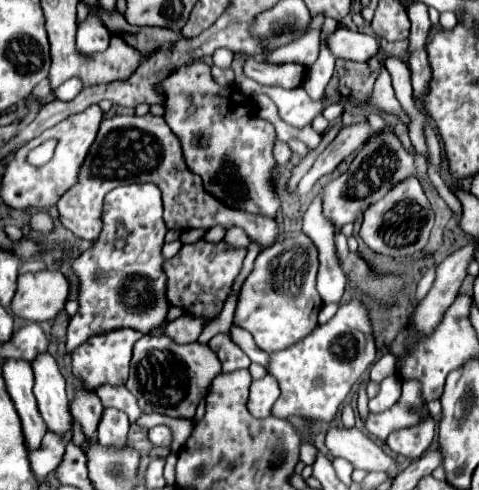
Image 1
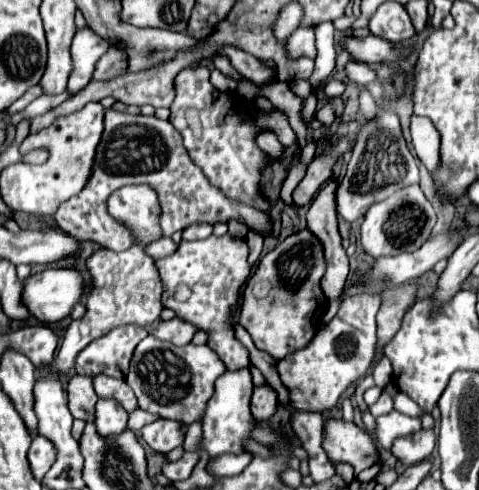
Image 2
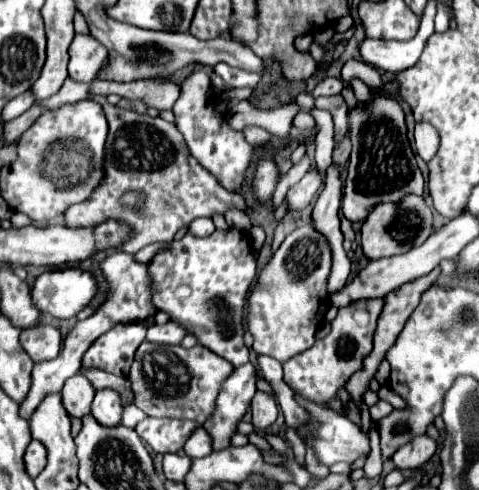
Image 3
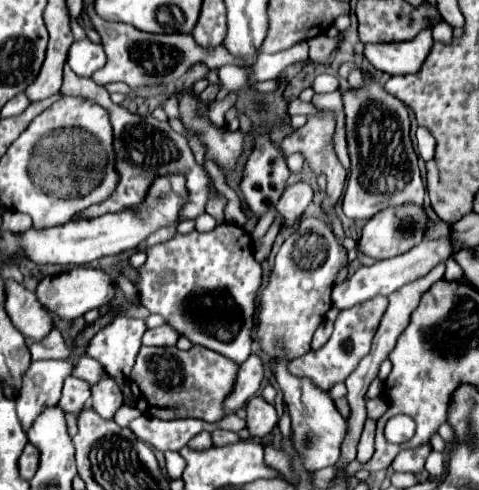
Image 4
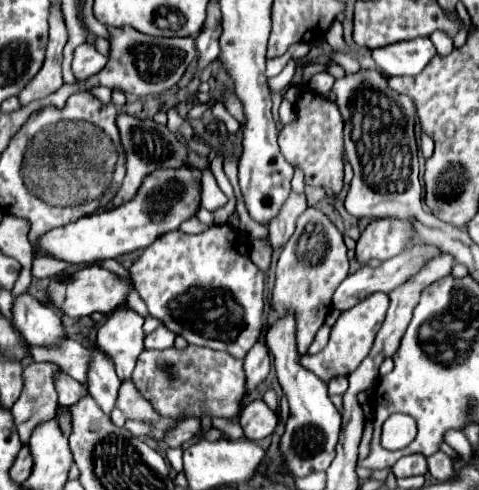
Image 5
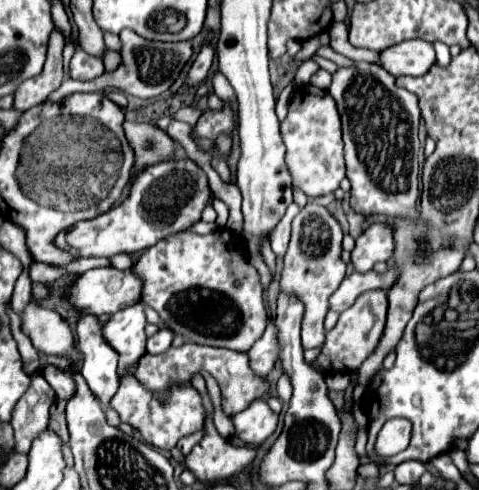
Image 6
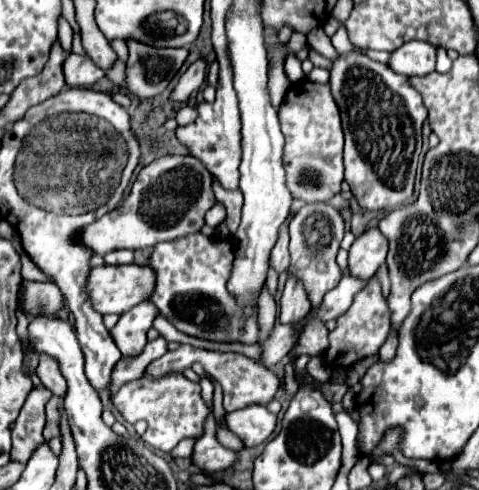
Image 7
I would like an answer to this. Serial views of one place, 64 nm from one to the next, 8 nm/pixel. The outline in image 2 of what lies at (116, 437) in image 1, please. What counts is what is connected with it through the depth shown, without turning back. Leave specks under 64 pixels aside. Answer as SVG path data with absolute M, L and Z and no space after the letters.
M100 400L100 404L96 404L94 424L100 436L108 438L122 434L126 430L126 422L128 422L128 412L124 412L120 404L112 404L112 400Z

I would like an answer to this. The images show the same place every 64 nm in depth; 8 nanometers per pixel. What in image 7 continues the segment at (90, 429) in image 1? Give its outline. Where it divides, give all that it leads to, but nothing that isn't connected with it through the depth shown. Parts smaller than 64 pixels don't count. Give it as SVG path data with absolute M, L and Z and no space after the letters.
M40 354L40 364L36 368L36 374L42 380L42 384L48 390L52 390L54 396L64 396L66 394L68 384L66 384L66 378L62 376L62 372L60 372L60 368L58 368L54 358Z

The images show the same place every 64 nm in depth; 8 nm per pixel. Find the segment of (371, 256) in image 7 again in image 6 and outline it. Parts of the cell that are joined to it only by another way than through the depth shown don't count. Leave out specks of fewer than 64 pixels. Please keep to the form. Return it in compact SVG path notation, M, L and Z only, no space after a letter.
M388 222L370 224L352 250L352 264L358 272L368 272L376 262L388 262L394 252L394 232Z

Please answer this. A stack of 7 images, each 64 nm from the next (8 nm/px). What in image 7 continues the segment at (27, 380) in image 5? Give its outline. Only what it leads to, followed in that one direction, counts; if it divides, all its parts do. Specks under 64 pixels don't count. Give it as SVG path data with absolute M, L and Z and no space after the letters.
M40 384L34 386L32 392L28 394L28 400L24 402L14 428L12 428L12 460L20 460L22 464L28 462L28 456L36 450L36 444L44 440L42 430L46 424L46 402L52 398L52 392Z

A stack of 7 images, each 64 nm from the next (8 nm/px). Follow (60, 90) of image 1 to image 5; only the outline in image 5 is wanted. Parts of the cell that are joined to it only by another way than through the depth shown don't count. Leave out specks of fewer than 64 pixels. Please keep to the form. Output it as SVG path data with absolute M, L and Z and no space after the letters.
M80 44L74 50L72 72L78 80L88 80L96 72L100 72L106 64L106 56L102 56L92 44Z

